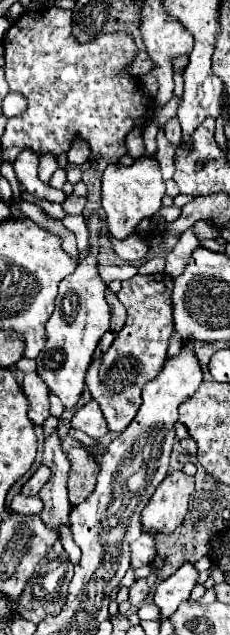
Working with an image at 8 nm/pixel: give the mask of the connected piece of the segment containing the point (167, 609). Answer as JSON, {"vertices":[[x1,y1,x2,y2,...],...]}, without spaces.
{"vertices":[[191,563,179,567,171,577,161,581,155,589,153,601,159,607,161,619,169,619,177,607,189,599,195,583,197,583,197,569]]}

